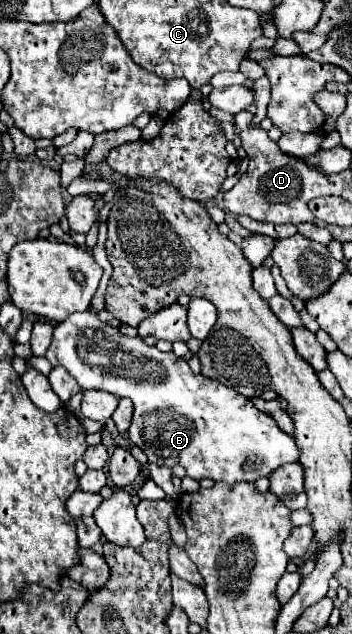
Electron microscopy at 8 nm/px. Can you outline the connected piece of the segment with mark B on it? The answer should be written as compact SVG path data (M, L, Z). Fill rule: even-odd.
M94 311L72 313L66 321L58 323L54 329L54 339L46 351L46 359L52 367L62 365L82 389L108 391L116 397L128 397L134 403L134 417L128 429L130 441L138 445L150 463L174 467L182 465L188 477L200 481L204 477L212 481L226 481L234 485L236 481L256 481L262 475L270 475L274 469L300 459L300 451L294 437L284 433L276 421L252 407L252 401L220 385L204 375L194 375L188 363L174 353L162 353L152 345L146 345L140 337L126 337L116 327L110 327L98 319Z

